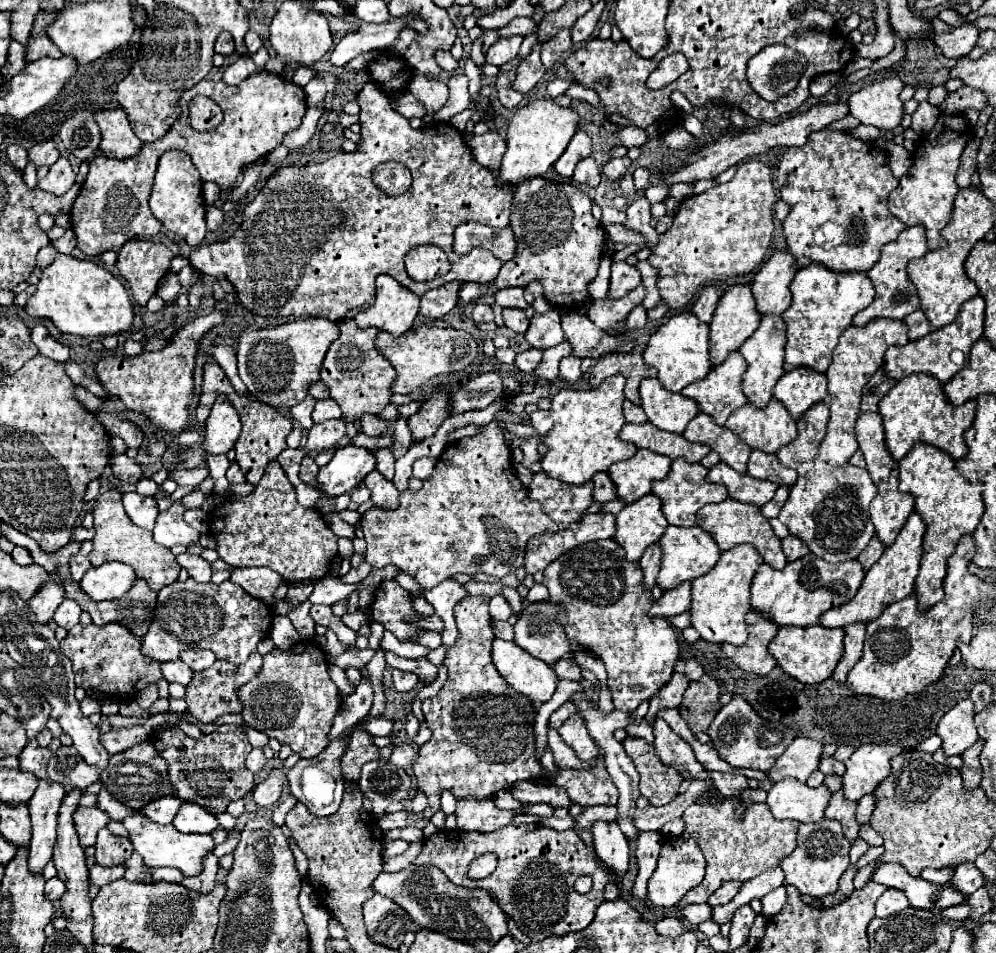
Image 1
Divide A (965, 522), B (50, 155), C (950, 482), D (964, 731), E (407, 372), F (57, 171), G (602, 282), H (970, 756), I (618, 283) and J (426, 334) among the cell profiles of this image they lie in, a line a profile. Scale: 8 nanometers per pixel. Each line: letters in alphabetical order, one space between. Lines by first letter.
A C
B
D
E J
F
G
H
I

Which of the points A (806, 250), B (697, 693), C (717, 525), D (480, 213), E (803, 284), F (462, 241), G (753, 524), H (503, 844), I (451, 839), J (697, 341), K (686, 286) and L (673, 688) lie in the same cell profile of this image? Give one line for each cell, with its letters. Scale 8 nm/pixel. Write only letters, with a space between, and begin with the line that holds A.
A
B
C G
D
E
F
H I
J
K
L

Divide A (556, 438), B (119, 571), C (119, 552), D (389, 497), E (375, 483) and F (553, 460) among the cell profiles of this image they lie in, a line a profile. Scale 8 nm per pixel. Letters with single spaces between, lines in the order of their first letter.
A F
B
C
D E

